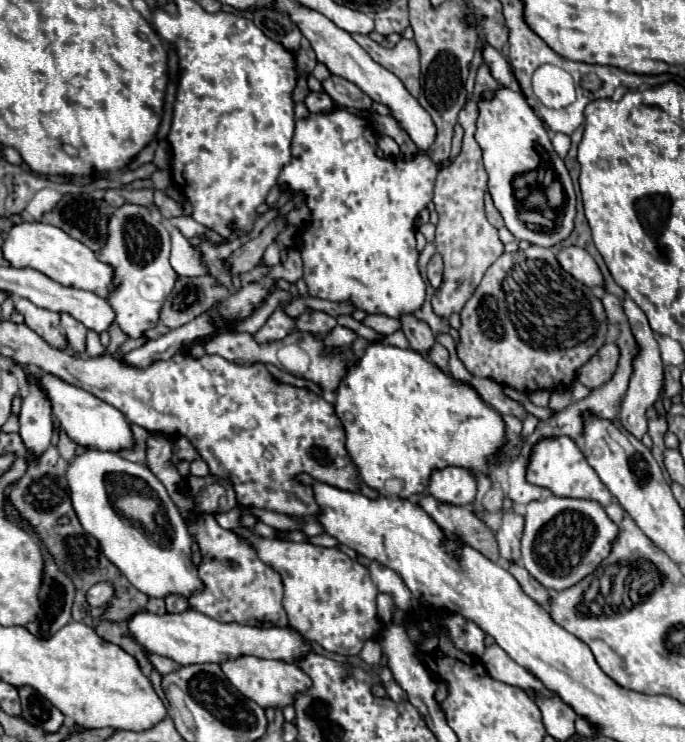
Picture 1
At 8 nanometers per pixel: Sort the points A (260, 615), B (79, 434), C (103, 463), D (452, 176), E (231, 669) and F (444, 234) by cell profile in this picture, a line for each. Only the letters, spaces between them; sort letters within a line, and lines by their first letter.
A
B
C
D F
E

